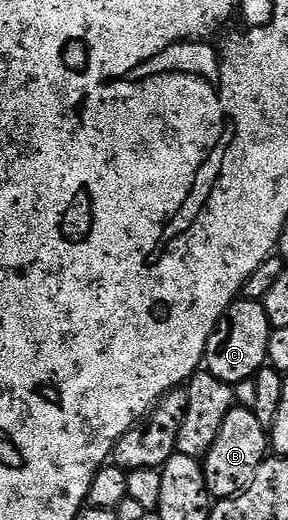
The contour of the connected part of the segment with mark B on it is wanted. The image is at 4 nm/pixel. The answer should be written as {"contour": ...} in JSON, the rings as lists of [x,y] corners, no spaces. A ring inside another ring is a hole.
{"contour":[[[236,406],[224,418],[224,426],[220,426],[220,434],[216,434],[216,442],[208,450],[201,461],[204,470],[204,482],[208,486],[211,497],[215,501],[231,500],[246,490],[252,482],[256,470],[268,459],[270,437],[268,429],[256,418],[253,407]]]}

